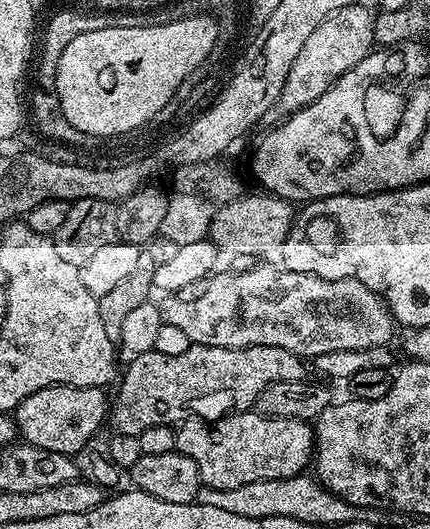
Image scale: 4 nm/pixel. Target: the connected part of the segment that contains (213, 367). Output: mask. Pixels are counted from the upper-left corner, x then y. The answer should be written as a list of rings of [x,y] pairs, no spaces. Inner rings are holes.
[[[199,343],[191,345],[188,349],[184,349],[184,353],[180,353],[180,357],[168,357],[159,351],[149,351],[148,353],[140,353],[133,356],[129,360],[130,364],[125,364],[124,370],[120,375],[120,382],[117,384],[118,396],[112,399],[112,423],[114,419],[113,430],[119,435],[139,435],[144,433],[144,429],[152,429],[152,425],[164,425],[169,427],[177,425],[184,419],[193,419],[195,417],[207,421],[222,419],[226,415],[233,415],[239,411],[248,411],[253,408],[256,397],[260,397],[260,393],[264,393],[264,389],[268,389],[268,385],[276,385],[280,381],[303,381],[307,378],[306,367],[301,355],[292,353],[288,349],[280,349],[276,345],[252,345],[251,347],[205,347]]]

